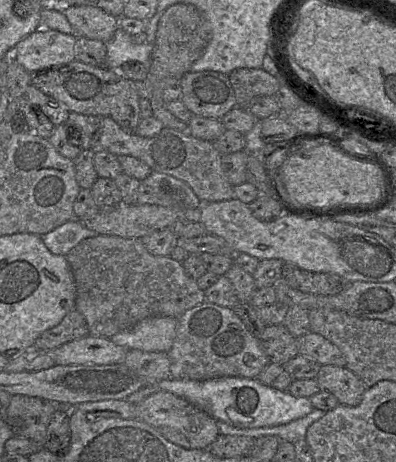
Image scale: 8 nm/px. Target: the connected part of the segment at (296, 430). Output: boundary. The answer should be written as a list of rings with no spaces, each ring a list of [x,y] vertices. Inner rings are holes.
[[[313,408],[306,416],[289,423],[262,428],[236,428],[223,421],[217,421],[217,425],[221,435],[240,435],[253,439],[265,435],[274,435],[282,441],[294,443],[299,439],[305,438],[308,427],[321,418],[324,413],[320,409]]]

